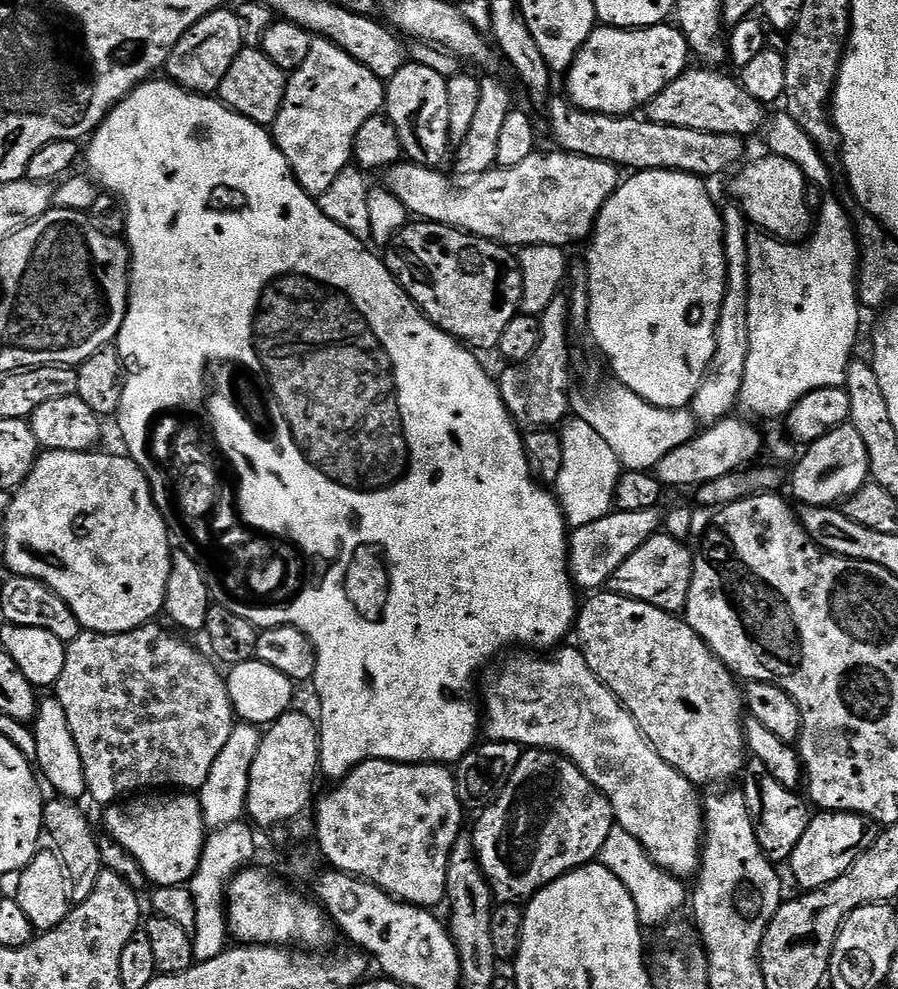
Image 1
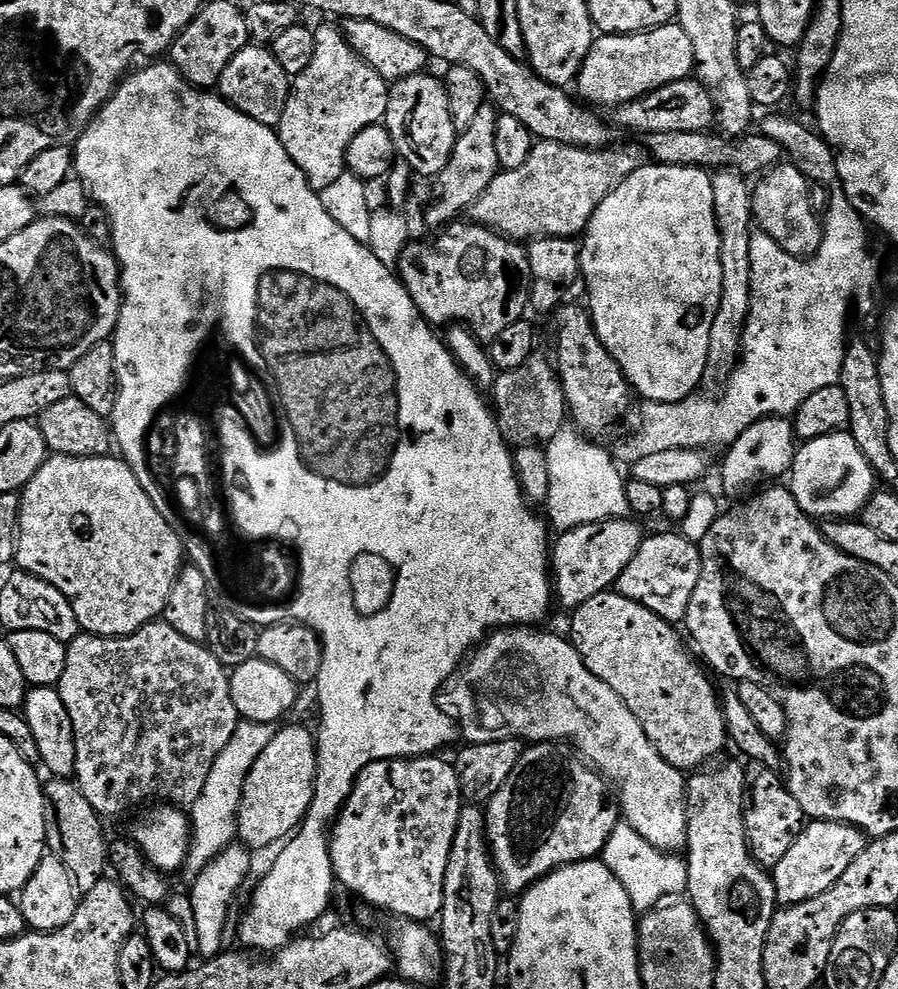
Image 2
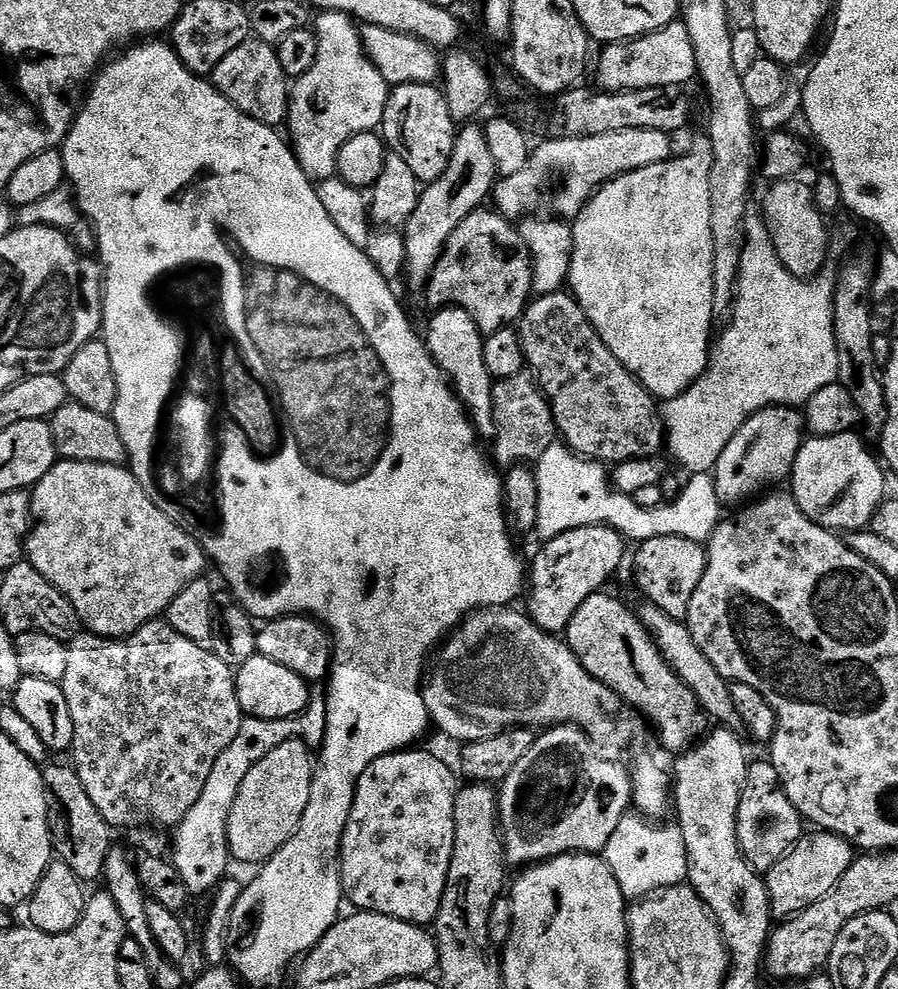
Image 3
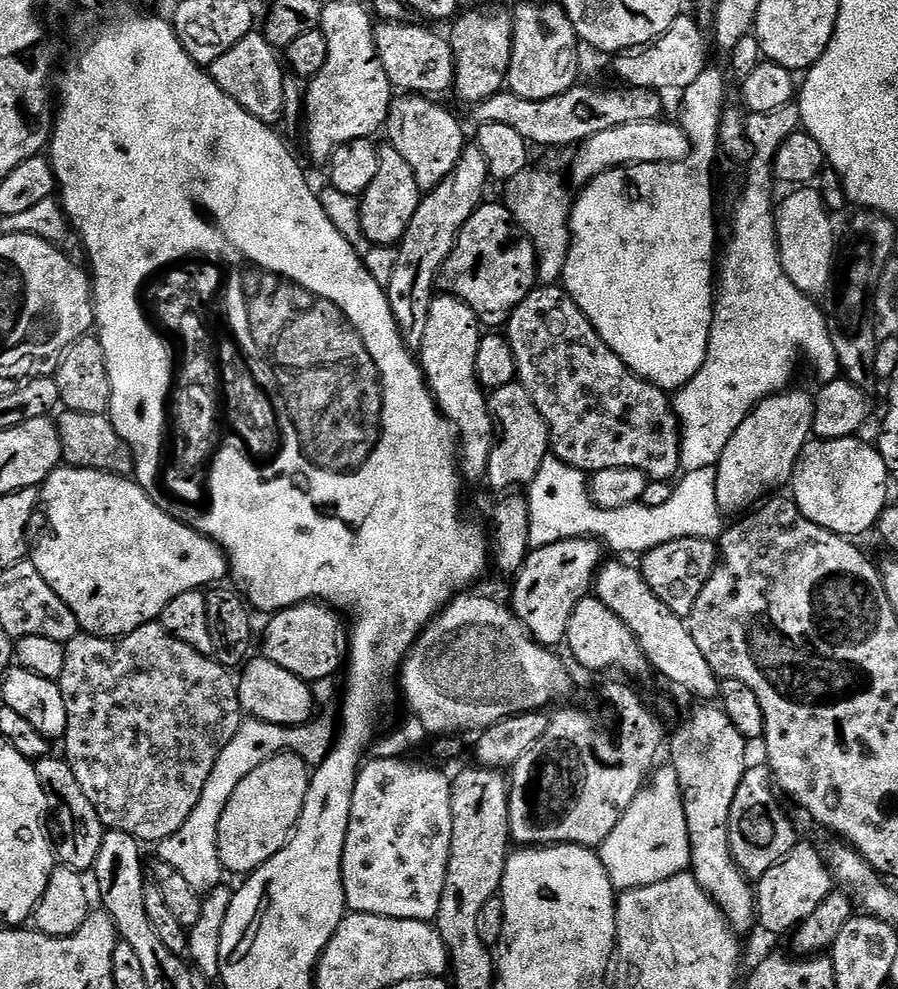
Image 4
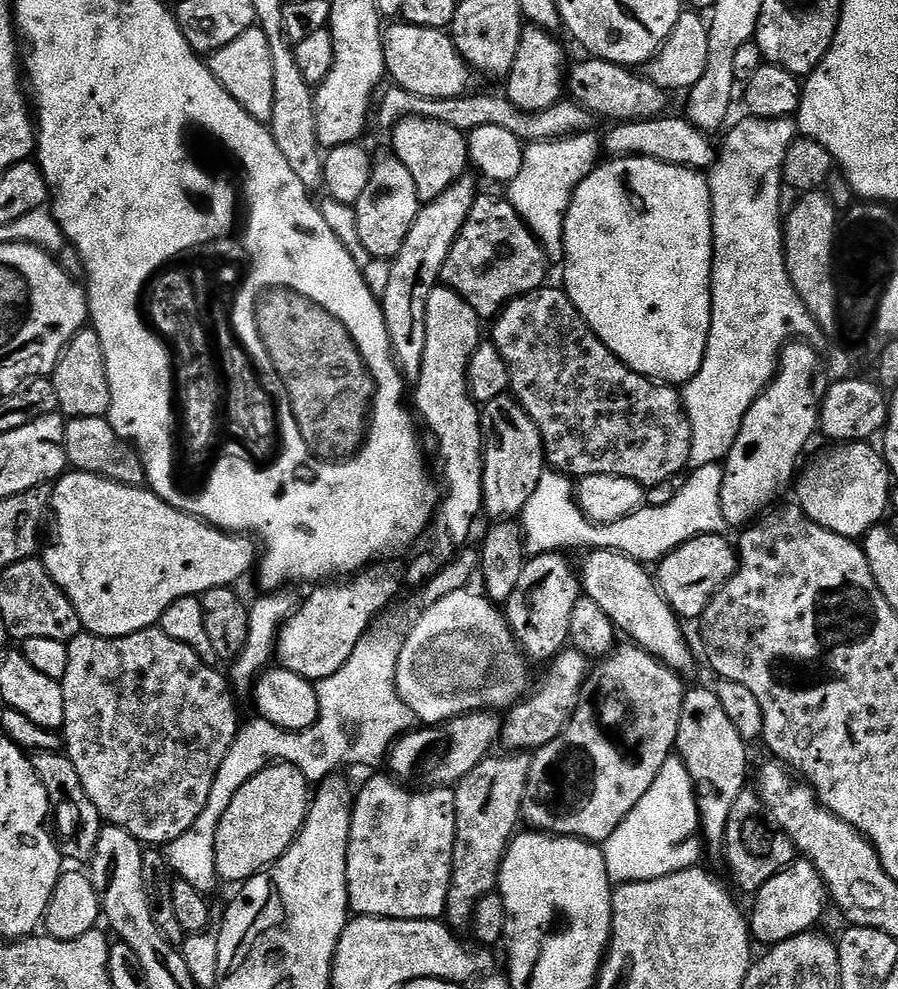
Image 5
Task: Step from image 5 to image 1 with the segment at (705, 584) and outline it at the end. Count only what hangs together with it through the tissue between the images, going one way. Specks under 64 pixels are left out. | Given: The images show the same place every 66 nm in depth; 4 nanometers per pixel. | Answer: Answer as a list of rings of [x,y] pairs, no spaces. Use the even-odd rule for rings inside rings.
[[[663,530],[657,532],[655,536],[642,542],[642,546],[638,546],[638,550],[634,550],[634,554],[630,554],[630,558],[626,558],[626,562],[622,562],[622,566],[618,566],[618,570],[614,570],[614,574],[608,580],[607,587],[620,596],[638,602],[646,602],[650,606],[658,606],[658,610],[666,610],[673,614],[683,613],[690,594],[692,561],[694,559],[693,549],[688,549],[688,546],[685,541],[676,540]]]

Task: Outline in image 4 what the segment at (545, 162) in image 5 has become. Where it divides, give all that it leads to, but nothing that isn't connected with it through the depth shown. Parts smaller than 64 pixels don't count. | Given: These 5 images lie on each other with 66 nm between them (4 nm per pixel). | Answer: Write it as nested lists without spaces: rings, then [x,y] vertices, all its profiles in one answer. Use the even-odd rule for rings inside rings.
[[[535,164],[524,168],[522,174],[514,174],[514,178],[503,185],[502,203],[511,210],[516,225],[527,234],[534,246],[539,283],[556,286],[563,281],[566,258],[570,254],[572,241],[569,185],[566,183],[565,173],[563,176],[558,169],[551,168],[548,164]]]

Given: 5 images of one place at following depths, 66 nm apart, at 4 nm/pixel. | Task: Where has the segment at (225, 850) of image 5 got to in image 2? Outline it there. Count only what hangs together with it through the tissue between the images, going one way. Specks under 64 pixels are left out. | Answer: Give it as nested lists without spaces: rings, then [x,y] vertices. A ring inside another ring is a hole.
[[[287,724],[277,730],[270,746],[258,754],[258,762],[254,762],[242,790],[242,802],[236,815],[238,840],[252,850],[287,841],[304,821],[316,793],[316,738],[313,729]]]

